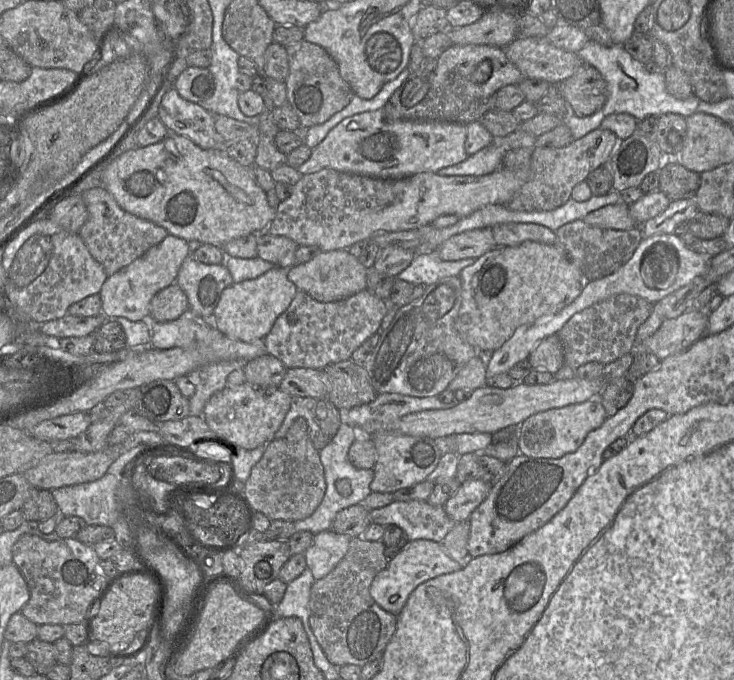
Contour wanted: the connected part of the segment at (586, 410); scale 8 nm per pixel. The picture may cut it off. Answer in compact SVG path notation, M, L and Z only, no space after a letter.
M601 394L588 401L539 412L519 425L516 433L519 453L531 458L561 458L575 452L583 444L588 433L599 428L607 418L601 403Z

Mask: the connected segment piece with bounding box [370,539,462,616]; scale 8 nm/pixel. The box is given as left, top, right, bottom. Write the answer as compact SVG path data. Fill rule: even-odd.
M425 539L409 541L394 558L388 560L387 566L375 576L370 586L370 595L381 608L397 616L418 585L461 568L460 563L452 559L440 543Z

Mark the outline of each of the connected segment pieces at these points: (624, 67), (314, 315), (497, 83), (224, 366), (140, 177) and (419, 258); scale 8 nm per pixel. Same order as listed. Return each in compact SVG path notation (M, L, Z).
M589 41L577 55L585 65L596 68L607 83L609 96L603 108L597 113L578 117L568 114L563 117L563 124L569 127L574 140L600 127L602 121L610 114L627 113L637 120L648 116L661 116L664 114L678 114L688 117L696 112L700 99L695 95L687 99L677 99L668 93L665 87L665 77L662 72L649 73L644 64L635 60L625 49L624 45L614 44L604 46L595 41Z
M367 289L336 302L319 302L298 290L264 338L267 353L279 359L287 369L323 370L329 364L349 360L366 339L379 331L387 309L388 303Z
M452 45L438 57L437 66L430 74L410 74L402 85L394 91L383 109L385 117L389 121L404 120L414 122L447 122L467 125L471 122L479 121L485 113L494 109L496 93L498 90L507 85L519 85L522 80L524 80L524 76L519 69L508 60L503 48L490 45Z
M230 360L210 363L186 375L195 385L195 392L189 398L189 415L202 415L209 398L226 386L227 376L234 370L243 369L246 362Z
M168 132L163 140L118 153L102 166L102 186L125 211L164 227L169 234L222 247L227 242L266 231L276 210L268 204L266 192L252 178L248 168L229 157L225 149L203 149L189 138Z
M438 251L415 255L410 265L397 275L397 278L413 285L430 286L442 278L459 276L466 267L473 265L476 259L467 258L458 261L444 261Z

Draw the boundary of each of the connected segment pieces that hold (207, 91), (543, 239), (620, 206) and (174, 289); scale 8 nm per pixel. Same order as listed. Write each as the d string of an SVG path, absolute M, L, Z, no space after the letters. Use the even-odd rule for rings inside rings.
M188 66L173 87L183 99L198 104L213 95L214 79L208 68Z
M504 223L492 227L497 246L518 246L526 241L542 244L557 244L557 235L554 231L539 224Z
M621 201L593 211L582 220L590 226L602 229L629 230L638 226L630 216L629 205Z
M177 283L160 290L151 300L150 317L158 322L168 322L179 318L189 310L185 292Z

